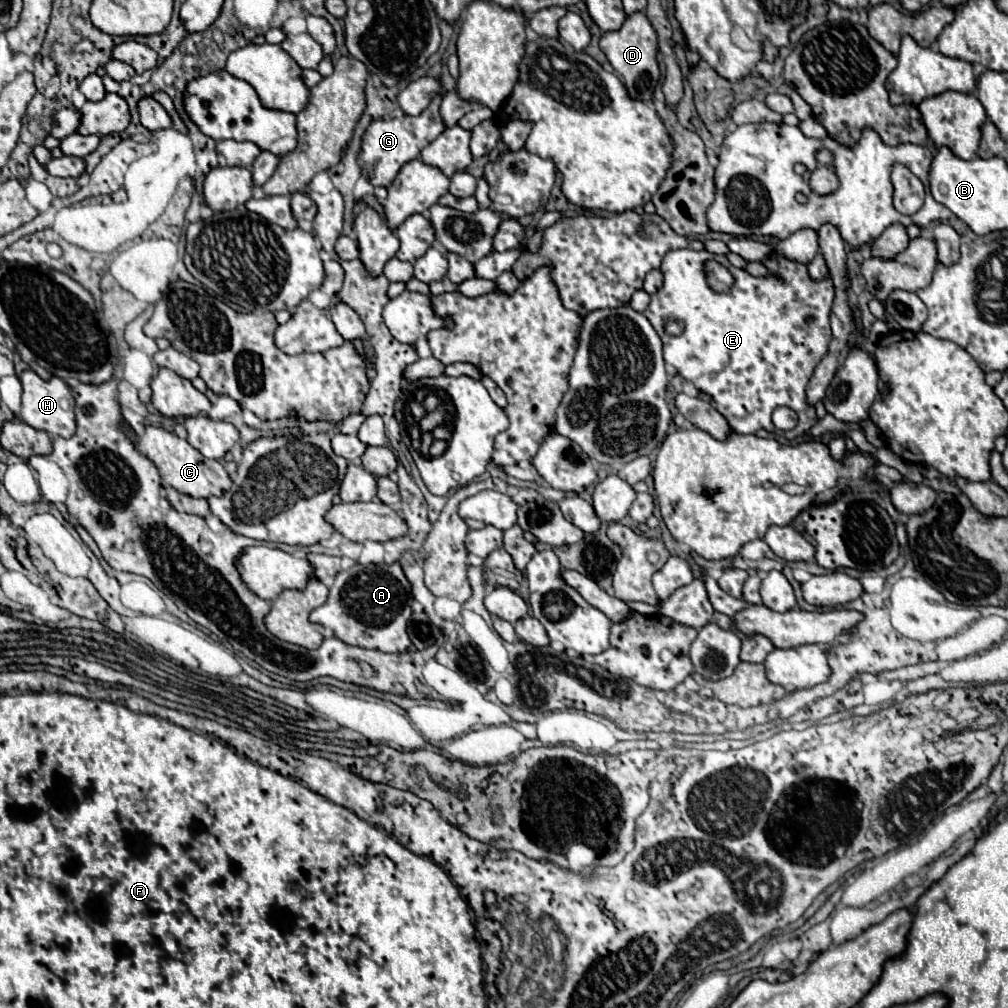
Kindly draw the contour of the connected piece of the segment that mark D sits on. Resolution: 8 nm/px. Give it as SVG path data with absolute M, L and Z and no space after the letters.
M640 11L628 15L618 31L608 31L600 37L600 49L606 53L612 67L624 77L624 85L630 91L630 95L634 99L650 103L656 81L660 79L660 71L658 71L658 61L656 61L658 39L648 17Z

